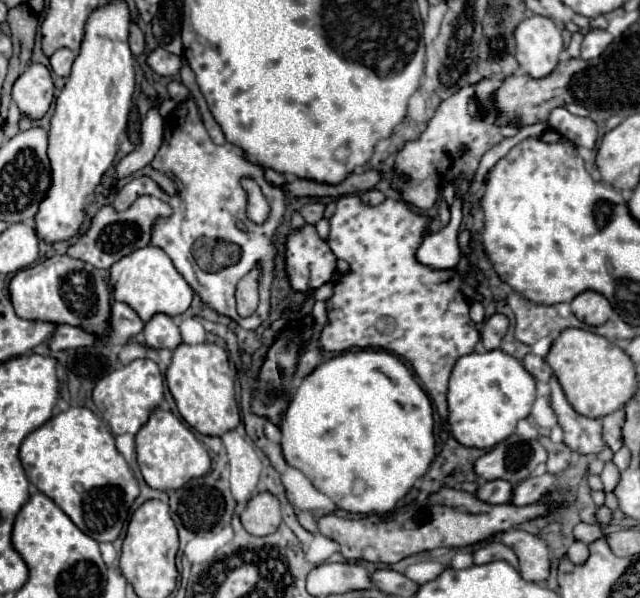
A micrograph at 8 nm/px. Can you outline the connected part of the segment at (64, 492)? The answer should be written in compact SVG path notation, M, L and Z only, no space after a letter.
M71 407L25 437L19 451L29 481L95 541L115 541L129 521L139 483L115 447L109 425L87 407Z

